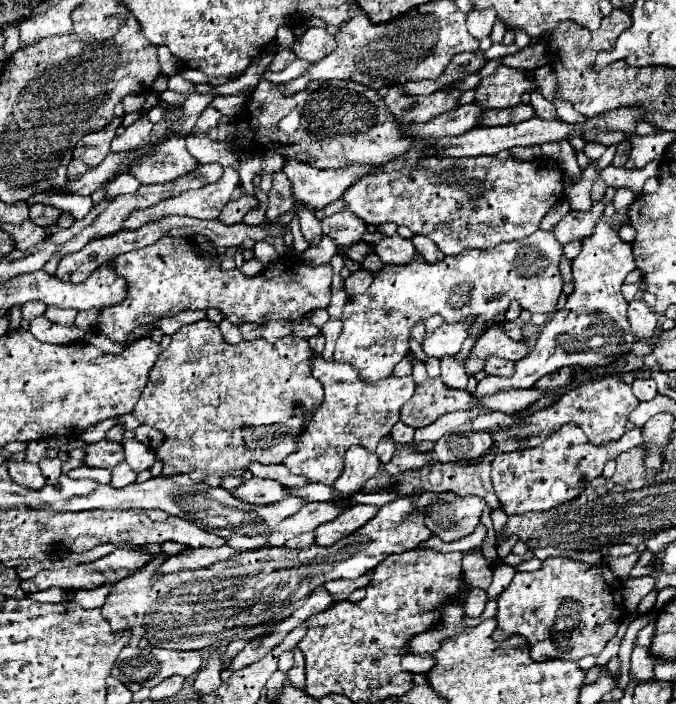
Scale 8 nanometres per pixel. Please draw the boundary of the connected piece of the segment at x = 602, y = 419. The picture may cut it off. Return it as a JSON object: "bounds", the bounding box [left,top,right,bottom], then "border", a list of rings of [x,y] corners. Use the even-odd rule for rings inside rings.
{"bounds":[471,376,639,452],"border":[[[615,376],[609,380],[593,380],[593,382],[585,382],[577,386],[573,392],[567,392],[557,404],[551,404],[549,408],[543,408],[541,412],[529,416],[529,420],[517,420],[501,412],[491,412],[491,414],[475,418],[471,426],[473,430],[487,430],[497,442],[499,452],[511,452],[517,448],[533,448],[541,444],[549,434],[557,432],[561,424],[569,424],[569,422],[579,426],[587,434],[591,444],[601,446],[601,444],[619,440],[625,434],[627,416],[631,414],[631,410],[635,410],[637,404],[639,400],[633,396],[631,386]]]}

